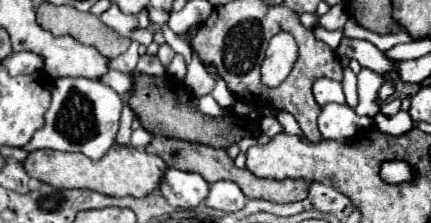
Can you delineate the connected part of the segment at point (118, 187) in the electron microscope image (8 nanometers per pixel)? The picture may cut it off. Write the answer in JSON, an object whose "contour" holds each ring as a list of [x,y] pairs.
{"contour":[[[113,145],[99,161],[85,157],[83,153],[61,153],[51,149],[31,151],[27,161],[23,163],[29,177],[39,179],[47,185],[59,189],[91,189],[109,197],[147,197],[155,189],[159,189],[161,179],[167,171],[167,165],[161,157],[149,155],[145,151],[137,151],[129,145]]]}

